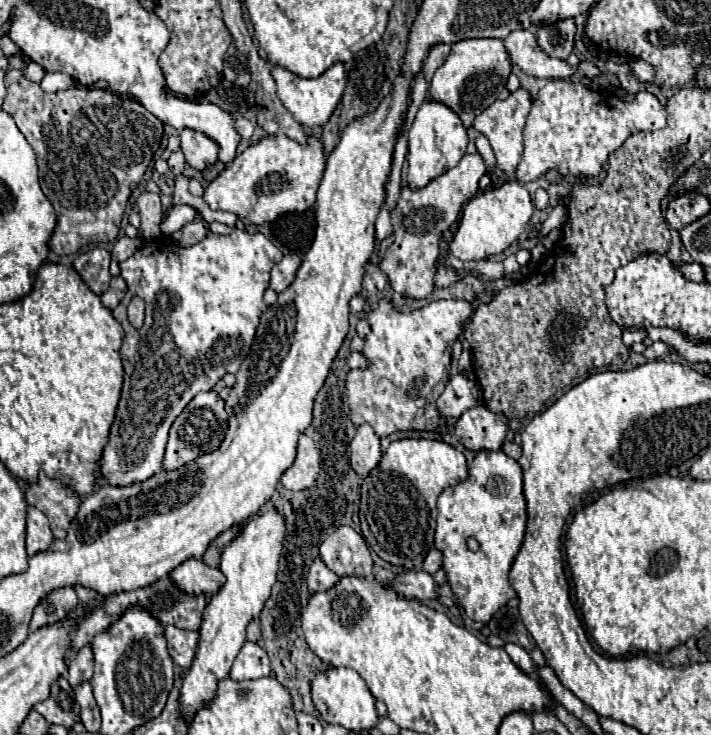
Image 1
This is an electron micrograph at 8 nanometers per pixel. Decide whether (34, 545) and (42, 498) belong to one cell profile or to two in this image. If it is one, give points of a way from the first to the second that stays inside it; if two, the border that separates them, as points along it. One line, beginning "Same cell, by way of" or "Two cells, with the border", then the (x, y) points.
Two cells, with the border (29, 506), (37, 507), (38, 509), (40, 509), (40, 511), (42, 511), (42, 513), (44, 513), (44, 515), (46, 515), (55, 540)

